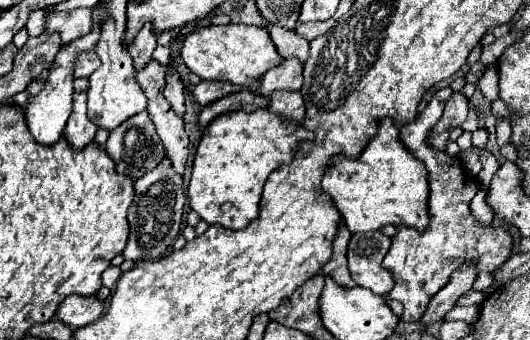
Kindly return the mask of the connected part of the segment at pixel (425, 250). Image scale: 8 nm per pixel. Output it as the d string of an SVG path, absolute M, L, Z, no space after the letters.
M443 88L435 92L429 106L421 112L421 116L413 124L405 124L399 128L401 142L413 152L417 158L423 160L423 164L429 170L429 214L431 214L431 226L425 232L417 232L415 228L397 228L397 236L393 238L391 250L385 256L383 264L385 268L395 276L395 286L389 292L391 298L403 302L405 310L401 320L403 322L415 322L421 320L421 316L427 310L429 300L449 282L451 272L455 272L463 262L477 260L477 268L485 272L495 272L499 266L503 266L509 256L513 254L513 236L501 228L501 226L483 226L479 224L471 214L471 198L477 194L477 180L471 176L471 180L465 180L463 172L449 172L455 158L447 156L445 152L437 152L429 148L427 136L429 128L441 118L441 112L451 98L453 90Z

